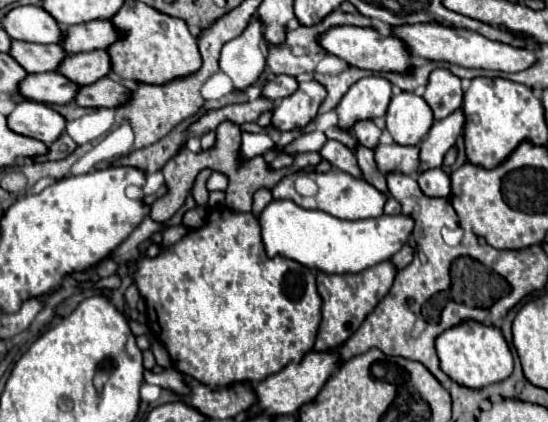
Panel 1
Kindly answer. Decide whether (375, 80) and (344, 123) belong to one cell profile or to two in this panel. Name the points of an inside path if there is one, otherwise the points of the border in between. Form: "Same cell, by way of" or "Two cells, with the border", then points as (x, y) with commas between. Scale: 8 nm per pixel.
Same cell, by way of (362, 87), (364, 100)

